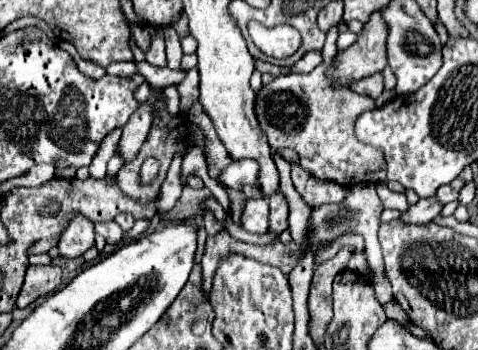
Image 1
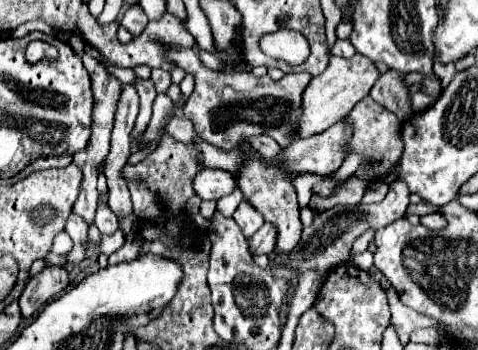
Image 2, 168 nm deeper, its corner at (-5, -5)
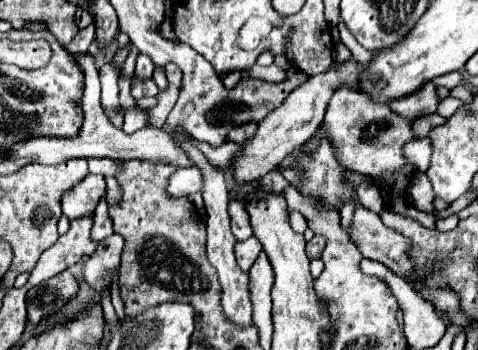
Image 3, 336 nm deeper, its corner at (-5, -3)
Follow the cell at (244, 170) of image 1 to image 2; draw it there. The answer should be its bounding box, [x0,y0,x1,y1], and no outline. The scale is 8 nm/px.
[193,169,237,199]

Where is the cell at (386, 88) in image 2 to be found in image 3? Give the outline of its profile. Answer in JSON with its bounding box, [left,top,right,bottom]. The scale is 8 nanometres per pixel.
[389,83,441,119]

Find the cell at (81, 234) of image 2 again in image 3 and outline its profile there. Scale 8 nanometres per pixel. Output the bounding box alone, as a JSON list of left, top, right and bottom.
[61,175,105,219]

